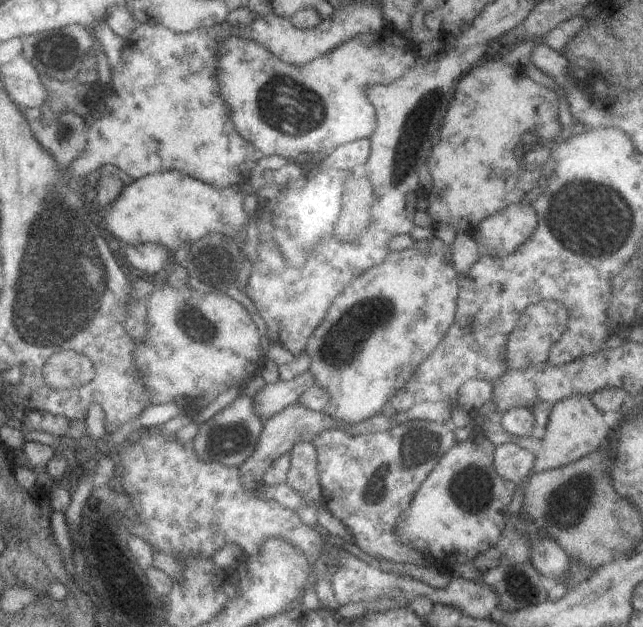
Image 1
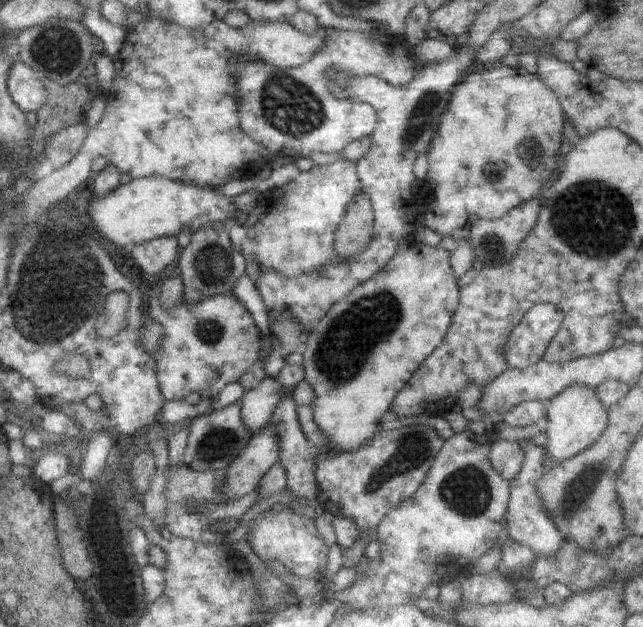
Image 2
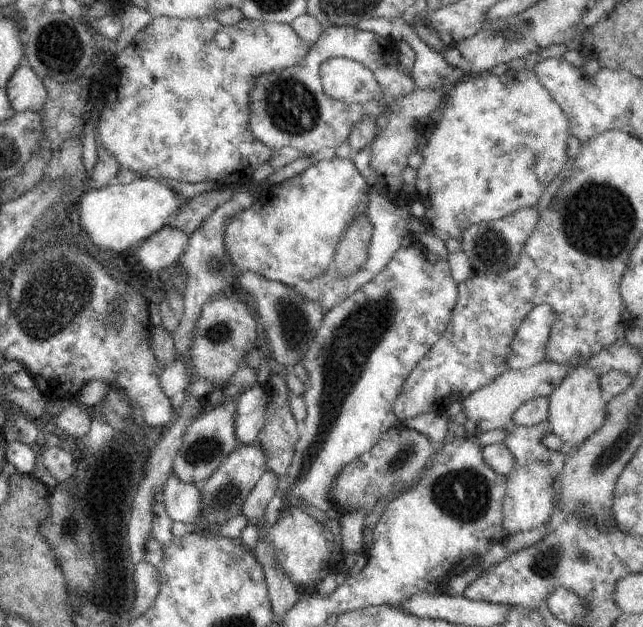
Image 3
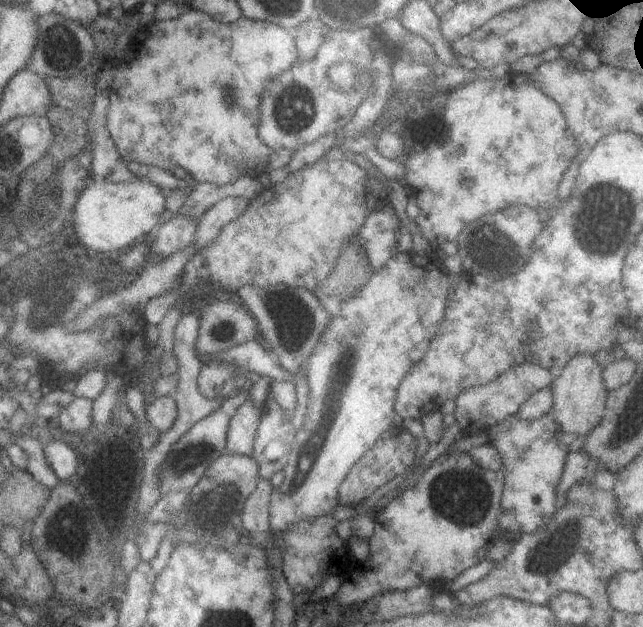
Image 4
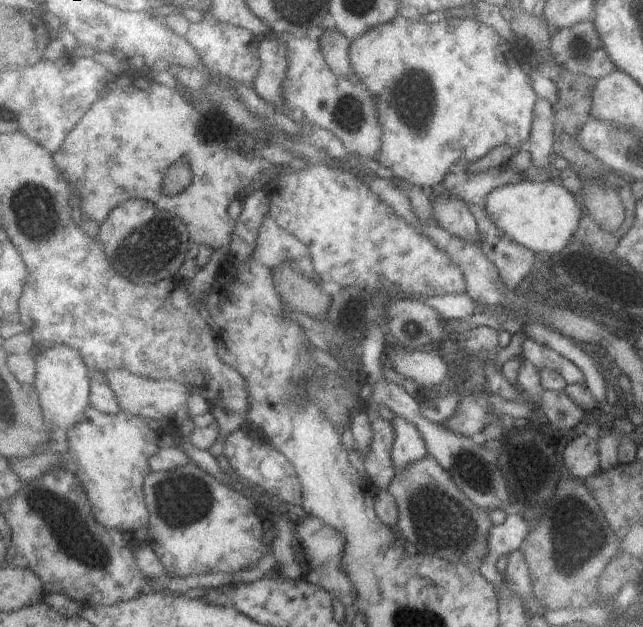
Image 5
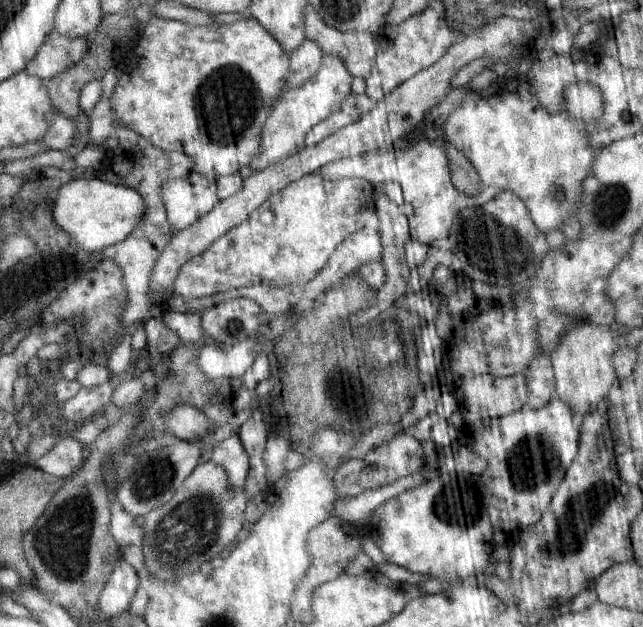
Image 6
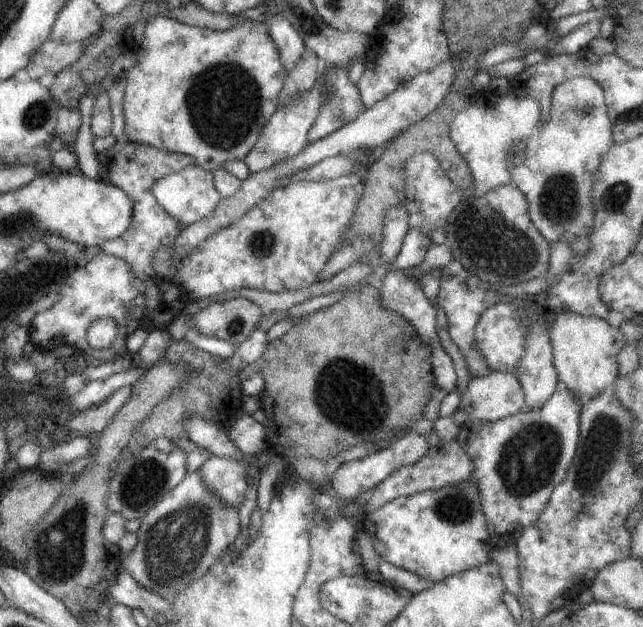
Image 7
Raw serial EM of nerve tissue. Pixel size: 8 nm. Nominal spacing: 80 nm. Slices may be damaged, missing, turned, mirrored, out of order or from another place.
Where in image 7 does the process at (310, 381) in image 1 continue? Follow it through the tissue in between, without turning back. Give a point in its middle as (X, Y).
(225, 477)

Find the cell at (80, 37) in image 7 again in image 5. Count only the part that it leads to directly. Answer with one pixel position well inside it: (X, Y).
(574, 4)

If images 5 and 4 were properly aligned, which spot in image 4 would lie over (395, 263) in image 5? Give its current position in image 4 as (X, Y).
(247, 263)

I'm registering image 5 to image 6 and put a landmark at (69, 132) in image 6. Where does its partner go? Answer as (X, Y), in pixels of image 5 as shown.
(573, 132)

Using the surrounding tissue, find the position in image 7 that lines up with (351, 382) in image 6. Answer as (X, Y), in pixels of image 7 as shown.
(351, 382)

